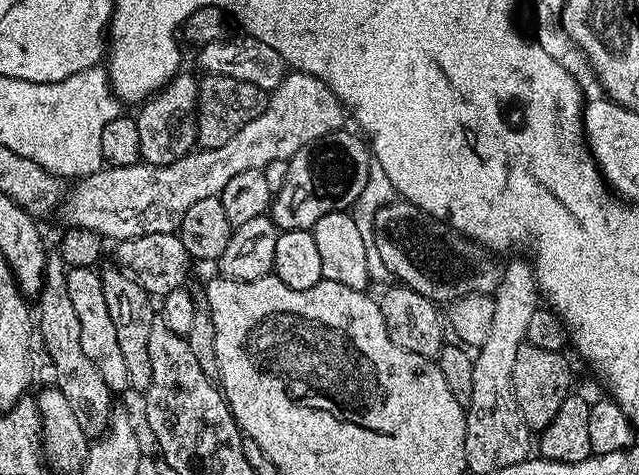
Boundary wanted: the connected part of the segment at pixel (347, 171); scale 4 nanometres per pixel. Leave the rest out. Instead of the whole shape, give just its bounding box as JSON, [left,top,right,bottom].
[269,128,371,231]

